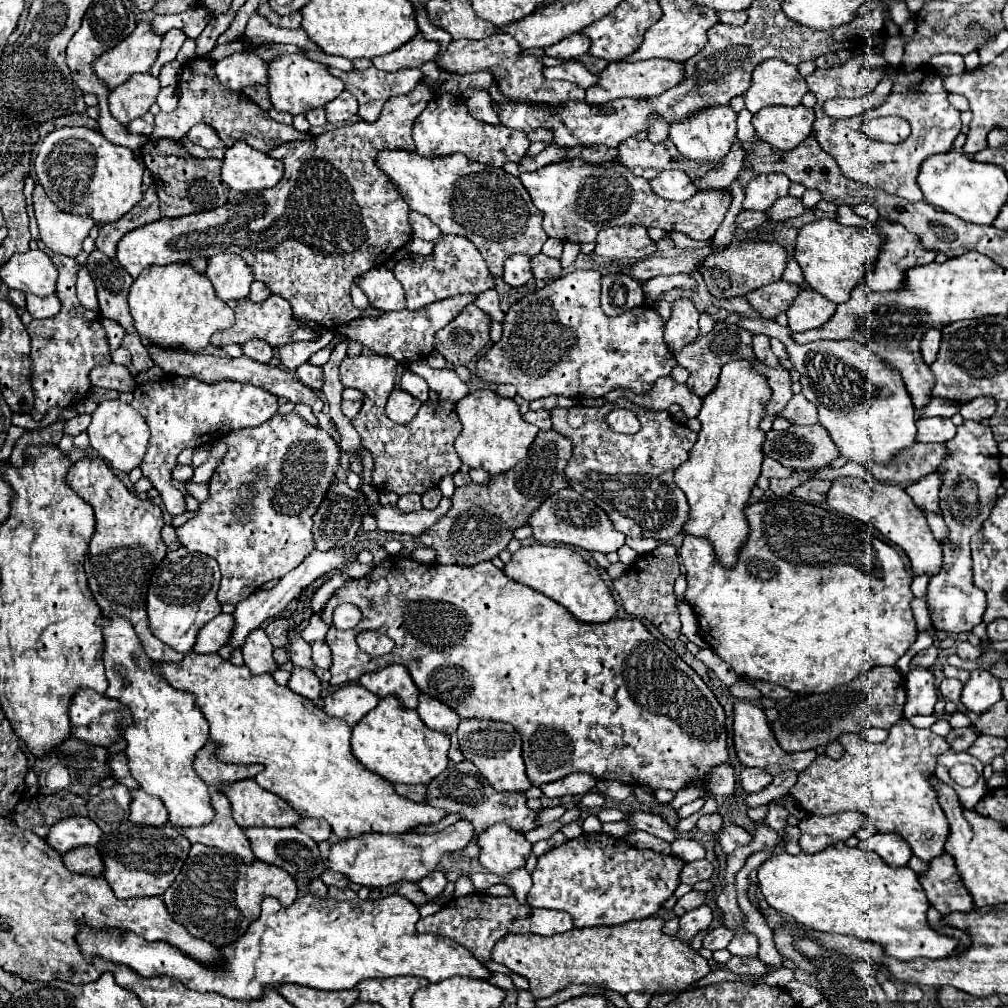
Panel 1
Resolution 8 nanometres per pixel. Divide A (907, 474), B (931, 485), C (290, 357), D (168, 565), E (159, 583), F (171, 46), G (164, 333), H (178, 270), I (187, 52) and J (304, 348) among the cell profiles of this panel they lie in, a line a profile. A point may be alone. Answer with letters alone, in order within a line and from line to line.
A
B
C J
D E
F
G H
I

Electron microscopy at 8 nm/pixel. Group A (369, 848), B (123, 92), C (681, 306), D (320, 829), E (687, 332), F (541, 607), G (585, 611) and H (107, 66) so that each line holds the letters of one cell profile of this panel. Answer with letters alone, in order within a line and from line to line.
A
B
C E
D
F
G
H

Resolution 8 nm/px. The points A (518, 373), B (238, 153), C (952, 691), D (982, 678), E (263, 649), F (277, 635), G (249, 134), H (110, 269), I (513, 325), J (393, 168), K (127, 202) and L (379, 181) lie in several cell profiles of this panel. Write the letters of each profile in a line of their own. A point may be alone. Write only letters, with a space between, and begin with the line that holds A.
A I
B
C
D
E
F
G
H
J
K
L

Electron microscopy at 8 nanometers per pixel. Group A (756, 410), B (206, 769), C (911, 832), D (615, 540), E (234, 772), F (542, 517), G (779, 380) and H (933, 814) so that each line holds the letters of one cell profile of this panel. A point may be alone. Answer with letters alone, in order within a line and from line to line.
A
B E
C H
D F
G

